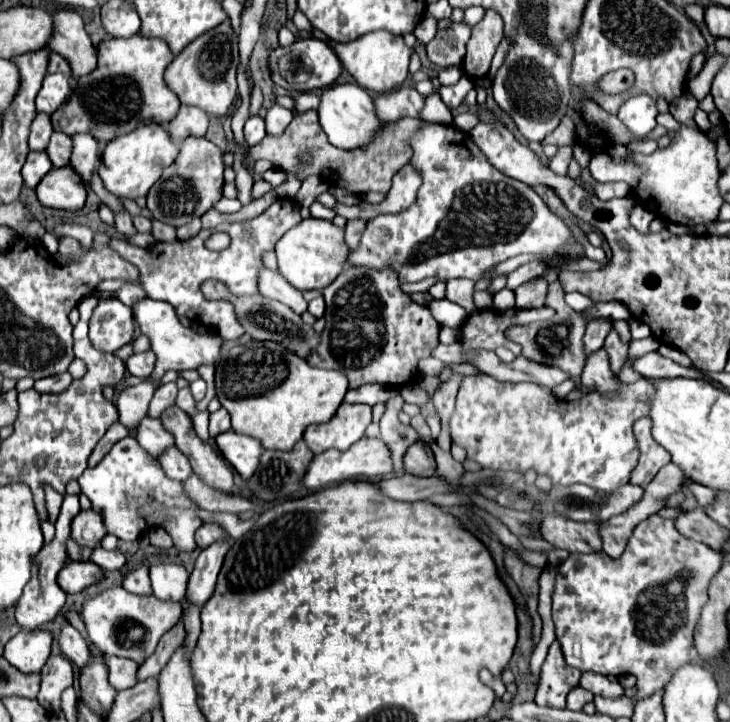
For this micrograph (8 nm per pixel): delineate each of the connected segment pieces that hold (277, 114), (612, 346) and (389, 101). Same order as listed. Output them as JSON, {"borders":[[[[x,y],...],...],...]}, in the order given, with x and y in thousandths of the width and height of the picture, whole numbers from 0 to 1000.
{"borders":[[[[375,145],[364,159],[364,184],[367,187],[386,187],[386,181],[400,168],[400,154]]],[[[838,456],[827,472],[827,486],[836,497],[836,508],[841,517],[849,517],[852,508],[863,500],[863,492],[860,492],[860,475],[855,475],[849,470],[849,464],[844,461],[844,456]]],[[[548,120],[548,123],[532,126],[532,129],[512,132],[512,145],[515,145],[515,162],[521,168],[545,168],[551,162],[575,165],[575,154],[581,151],[581,134],[567,120]]]]}

